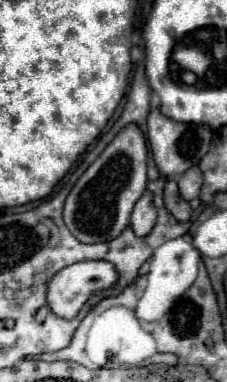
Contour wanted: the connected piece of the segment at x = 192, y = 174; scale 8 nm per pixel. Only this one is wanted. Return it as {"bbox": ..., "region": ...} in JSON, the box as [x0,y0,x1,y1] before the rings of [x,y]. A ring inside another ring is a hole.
{"bbox":[178,166,202,202],"region":[[[198,166],[190,168],[190,172],[184,172],[184,174],[180,176],[180,180],[178,180],[180,196],[182,196],[186,202],[198,198],[200,188],[202,188],[202,172],[198,170]]]}

